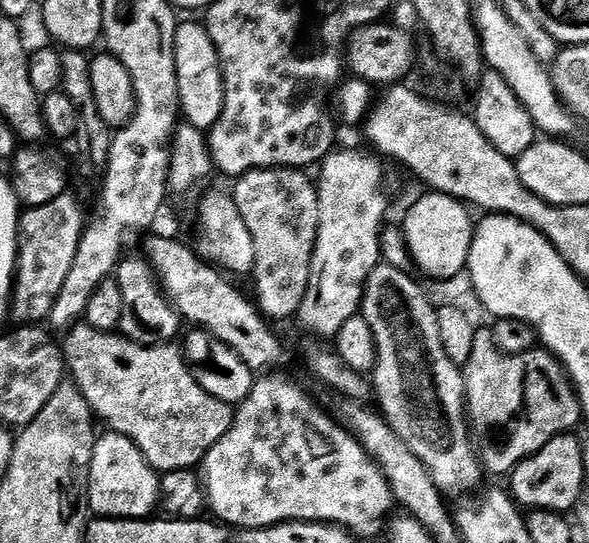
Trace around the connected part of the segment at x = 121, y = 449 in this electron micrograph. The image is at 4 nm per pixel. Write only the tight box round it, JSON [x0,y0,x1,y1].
[87,431,162,519]

